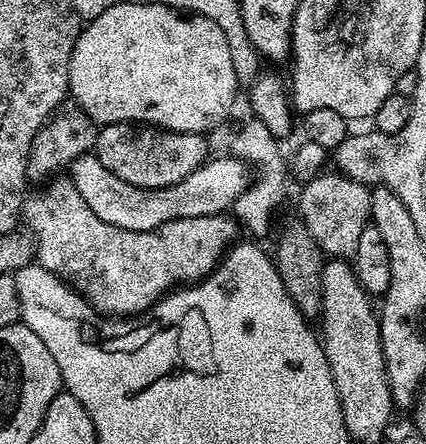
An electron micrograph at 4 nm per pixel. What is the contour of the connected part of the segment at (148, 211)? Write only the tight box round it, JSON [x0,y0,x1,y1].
[68,154,252,232]

